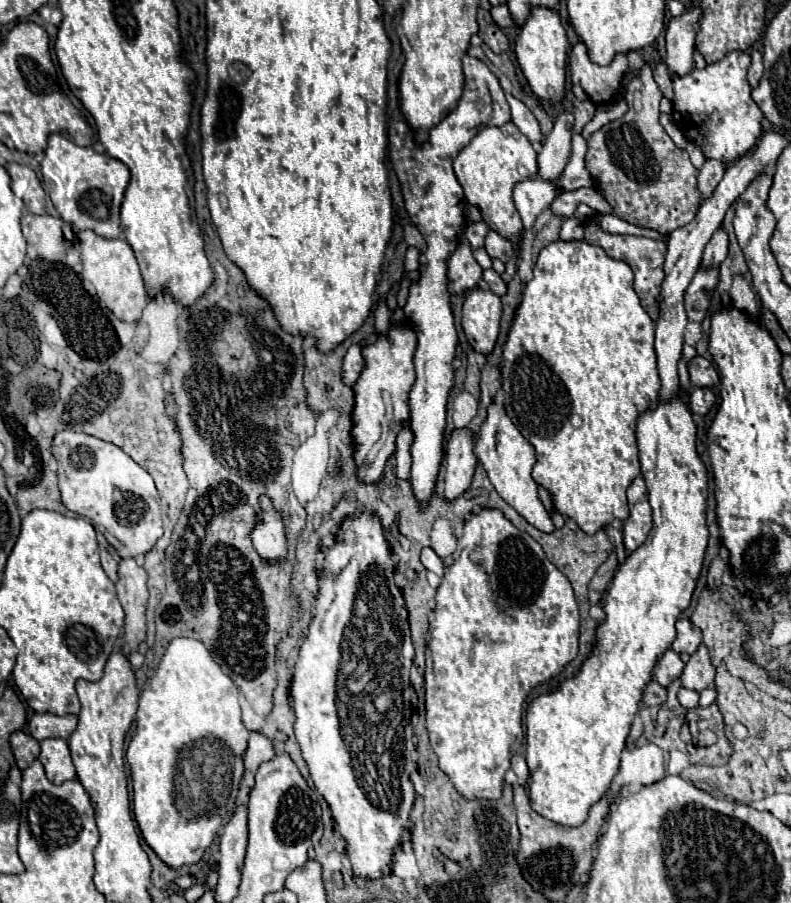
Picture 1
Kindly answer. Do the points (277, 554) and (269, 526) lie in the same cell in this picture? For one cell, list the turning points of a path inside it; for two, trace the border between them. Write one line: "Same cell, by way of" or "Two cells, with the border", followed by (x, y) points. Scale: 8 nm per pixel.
Same cell, by way of (270, 544)

